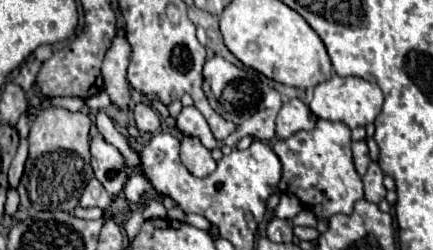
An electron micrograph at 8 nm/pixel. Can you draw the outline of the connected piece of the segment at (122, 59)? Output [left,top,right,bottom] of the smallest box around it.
[102,28,132,108]

